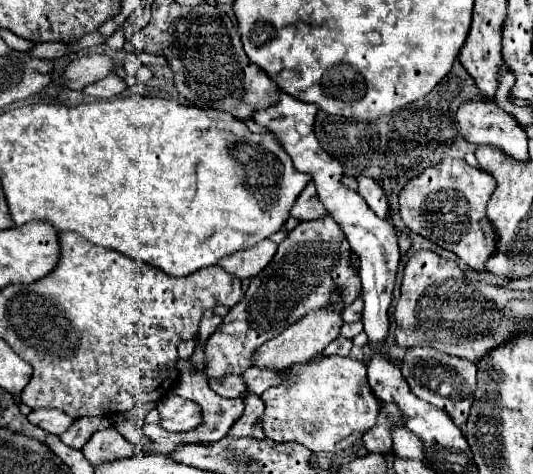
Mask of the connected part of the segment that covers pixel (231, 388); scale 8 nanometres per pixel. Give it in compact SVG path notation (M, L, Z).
M224 375L218 379L210 379L210 389L220 397L242 397L246 385L240 375Z

